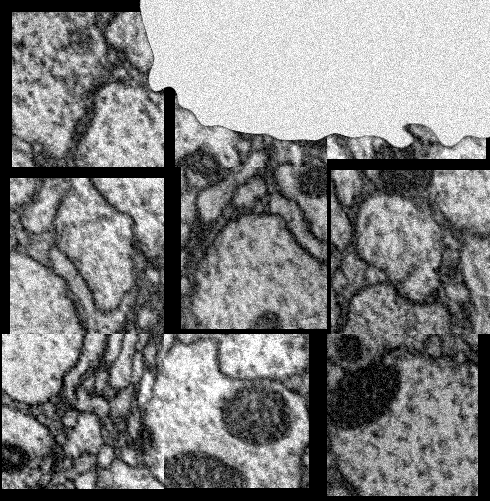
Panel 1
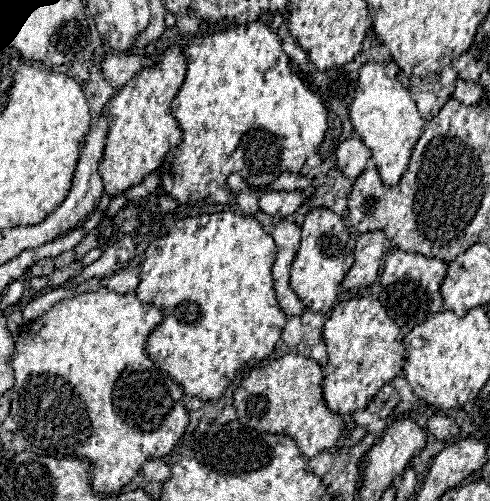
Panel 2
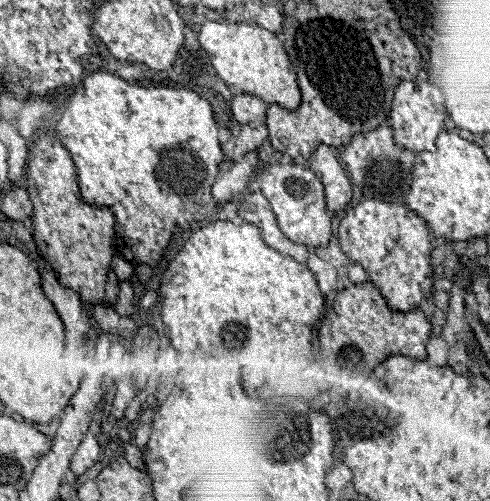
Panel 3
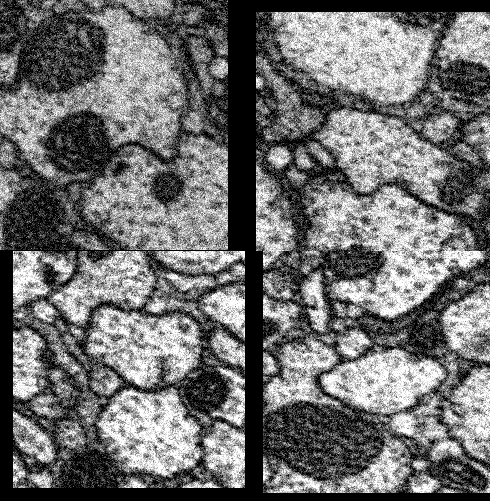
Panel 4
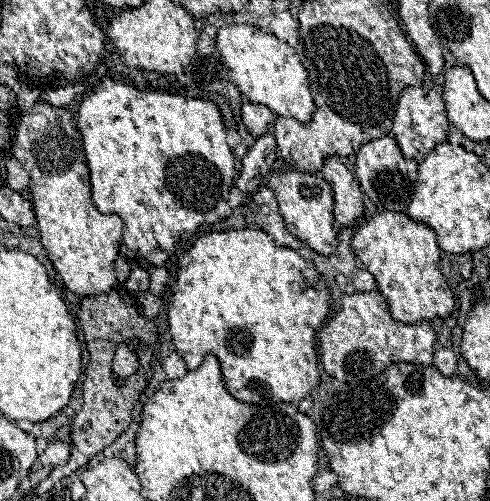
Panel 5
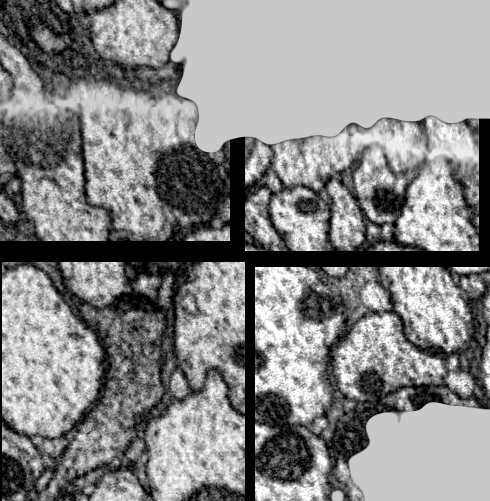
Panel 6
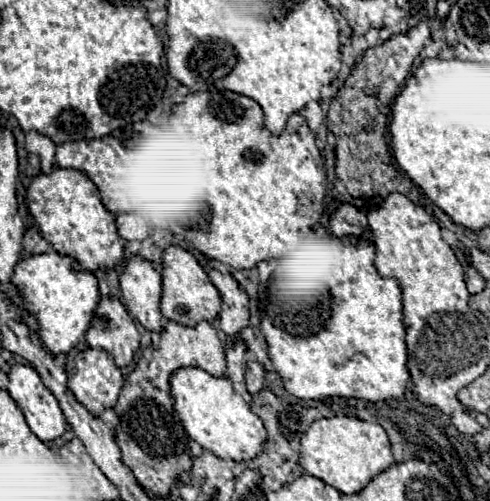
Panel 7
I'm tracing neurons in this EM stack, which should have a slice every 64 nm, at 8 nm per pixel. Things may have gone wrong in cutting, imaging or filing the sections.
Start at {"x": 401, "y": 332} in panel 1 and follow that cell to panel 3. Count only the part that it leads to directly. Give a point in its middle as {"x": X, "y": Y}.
{"x": 362, "y": 331}

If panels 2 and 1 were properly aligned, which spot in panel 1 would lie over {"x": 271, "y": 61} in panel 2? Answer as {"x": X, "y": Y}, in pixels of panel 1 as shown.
{"x": 146, "y": 107}

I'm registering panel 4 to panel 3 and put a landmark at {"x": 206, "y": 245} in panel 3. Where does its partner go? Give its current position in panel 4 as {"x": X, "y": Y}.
{"x": 279, "y": 243}

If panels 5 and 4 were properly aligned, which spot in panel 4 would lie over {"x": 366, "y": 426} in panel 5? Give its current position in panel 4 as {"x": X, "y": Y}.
{"x": 17, "y": 218}

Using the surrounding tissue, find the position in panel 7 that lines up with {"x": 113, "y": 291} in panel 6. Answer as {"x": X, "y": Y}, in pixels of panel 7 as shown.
{"x": 384, "y": 212}

